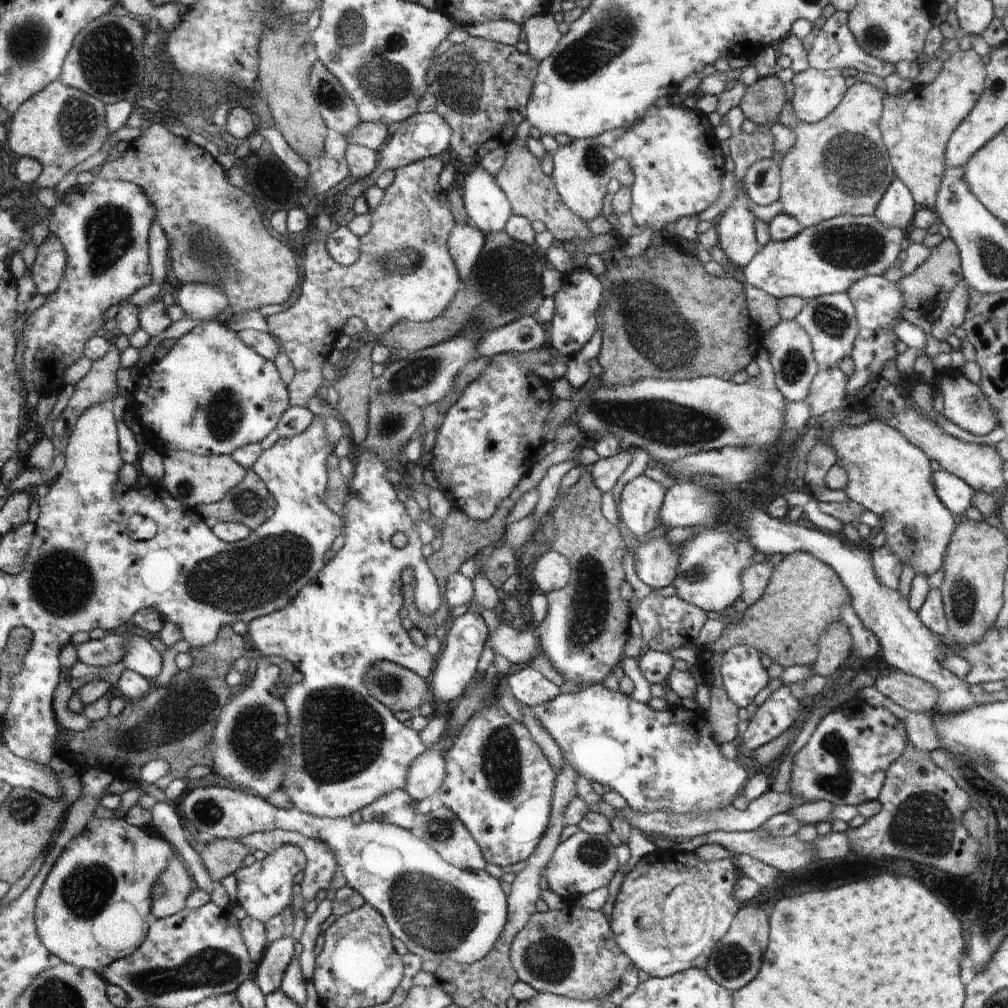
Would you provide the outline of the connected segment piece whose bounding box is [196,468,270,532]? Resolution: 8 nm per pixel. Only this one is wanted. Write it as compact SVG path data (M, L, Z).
M251 468L244 482L221 502L199 505L196 509L204 514L207 524L214 529L220 522L243 523L251 532L257 530L266 519L266 484Z

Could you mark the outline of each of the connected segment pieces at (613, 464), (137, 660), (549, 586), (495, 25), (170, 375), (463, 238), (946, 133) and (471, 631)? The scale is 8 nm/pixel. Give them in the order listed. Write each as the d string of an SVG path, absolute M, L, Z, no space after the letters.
M627 449L614 457L604 457L591 466L590 475L593 476L599 490L614 492L618 490L621 475L633 462L631 452Z
M131 634L133 646L124 660L129 670L154 682L164 668L164 656L151 644L151 638L144 634Z
M550 550L542 555L534 566L534 582L544 594L564 589L571 579L570 560Z
M505 19L483 21L476 25L468 25L464 29L468 35L504 45L517 45L520 40L520 26Z
M204 321L191 332L183 335L164 358L157 361L154 360L147 369L143 370L134 393L134 407L140 417L140 422L142 422L145 430L151 432L156 438L164 442L167 451L177 449L178 451L208 457L213 455L232 455L236 450L244 446L260 443L260 440L264 440L276 426L279 426L278 420L280 420L280 416L283 416L289 408L286 384L282 382L282 378L280 378L280 374L278 374L278 370L276 370L276 366L272 364L272 361L264 359L258 352L248 347L244 343L242 333L233 330L227 323L213 321Z
M456 224L451 231L447 246L459 268L462 284L470 278L474 266L478 264L484 244L485 235L472 224Z
M973 49L955 51L944 62L936 80L928 86L914 85L902 96L886 95L879 127L896 178L908 188L919 207L935 209L947 161L947 143L954 130L975 108L984 91L985 64Z
M466 612L464 615L452 619L447 627L448 638L436 658L436 667L430 681L432 682L433 700L455 704L465 694L468 684L476 674L478 660L484 650L484 644L489 638L489 631L482 614L478 612Z

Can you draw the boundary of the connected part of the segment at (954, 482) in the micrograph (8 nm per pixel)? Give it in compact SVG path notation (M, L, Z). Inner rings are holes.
M943 469L932 476L934 489L946 509L954 516L966 517L967 510L973 506L974 490L960 478Z

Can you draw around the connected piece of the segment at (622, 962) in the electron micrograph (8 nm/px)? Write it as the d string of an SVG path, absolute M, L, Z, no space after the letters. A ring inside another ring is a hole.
M566 908L562 911L550 909L544 913L533 913L526 926L516 934L510 950L511 963L519 981L531 985L538 993L551 993L580 1001L597 999L620 1007L641 984L638 968L615 942L614 932L602 910L578 908L573 911Z

